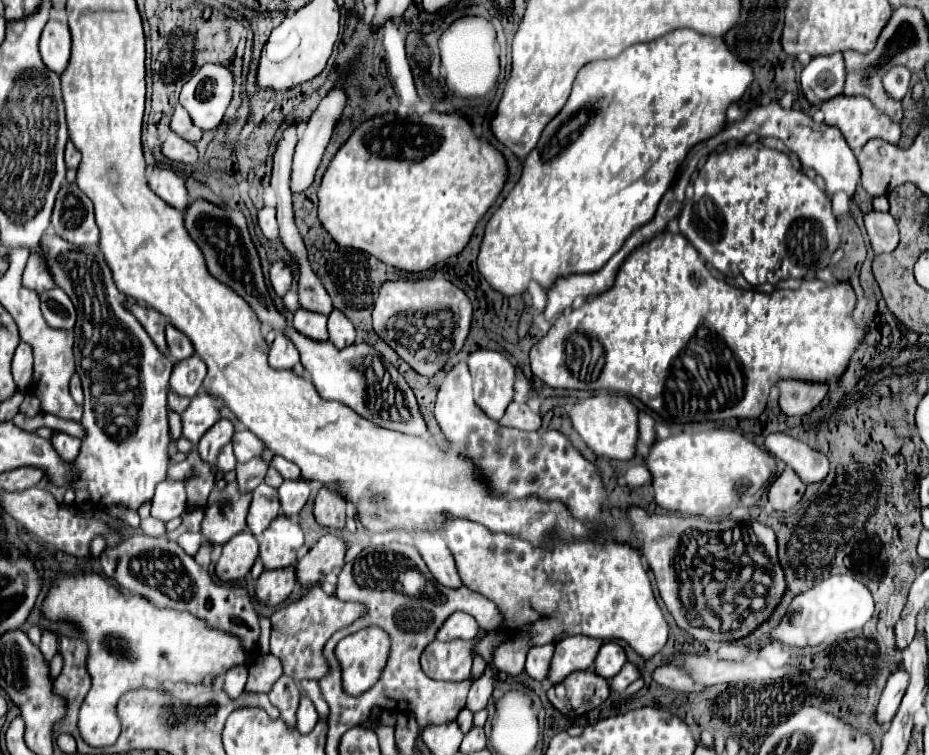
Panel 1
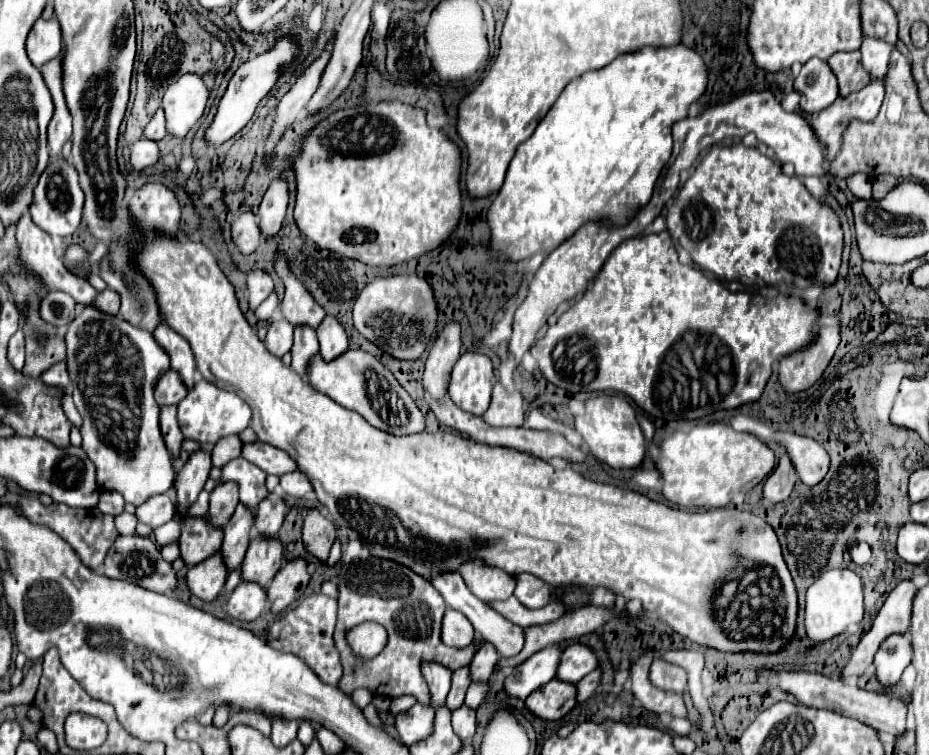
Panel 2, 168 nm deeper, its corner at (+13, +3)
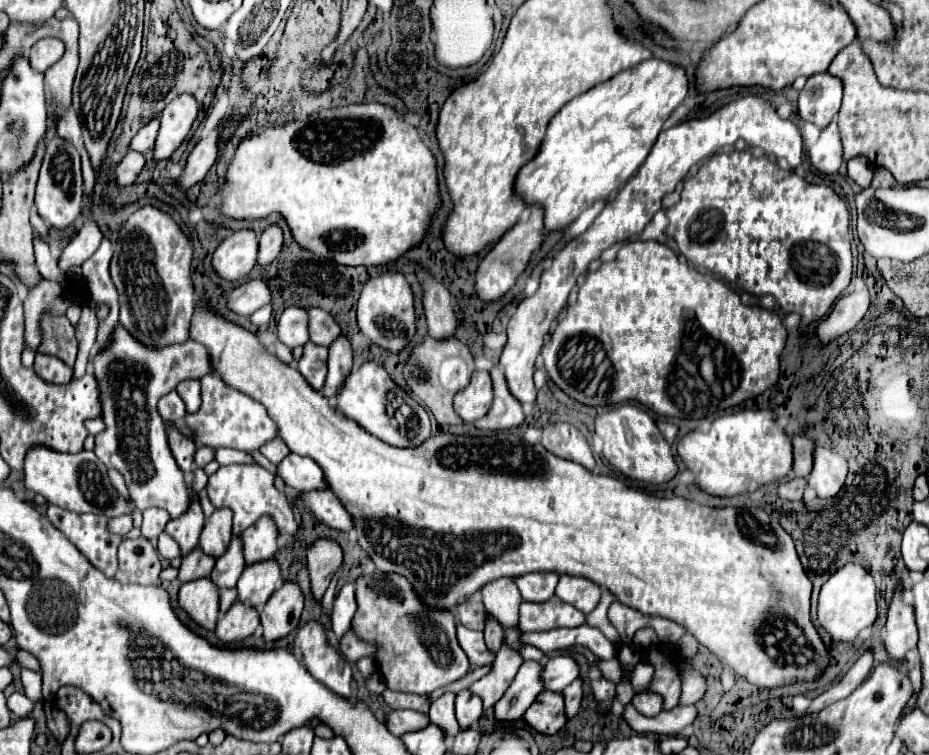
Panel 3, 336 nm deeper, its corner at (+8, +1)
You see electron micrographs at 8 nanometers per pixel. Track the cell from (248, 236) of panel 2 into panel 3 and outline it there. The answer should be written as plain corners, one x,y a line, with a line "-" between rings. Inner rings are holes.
237,230
225,238
213,252
211,266
227,282
243,280
257,262
259,238
251,230

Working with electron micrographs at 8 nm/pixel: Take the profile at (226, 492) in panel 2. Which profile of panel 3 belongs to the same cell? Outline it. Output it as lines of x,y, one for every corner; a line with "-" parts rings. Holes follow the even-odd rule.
215,510
205,520
201,540
199,540
199,548
205,554
213,558
219,558
221,554
225,554
231,542
231,518
233,518
233,512
229,510

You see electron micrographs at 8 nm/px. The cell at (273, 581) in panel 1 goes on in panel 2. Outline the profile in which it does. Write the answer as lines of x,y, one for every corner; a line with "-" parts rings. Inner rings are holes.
242,580
236,586
236,590
230,594
226,612
234,620
250,622
260,616
260,612
266,608
266,602
268,602
266,588
260,588
260,584
248,584
246,580

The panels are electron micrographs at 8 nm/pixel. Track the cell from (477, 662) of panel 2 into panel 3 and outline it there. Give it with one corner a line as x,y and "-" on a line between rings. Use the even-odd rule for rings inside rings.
489,614
487,620
485,620
485,630
483,630
483,634
485,634
485,642
487,642
489,650
497,652
499,646
501,646
501,642
503,642
503,626
501,626
491,614

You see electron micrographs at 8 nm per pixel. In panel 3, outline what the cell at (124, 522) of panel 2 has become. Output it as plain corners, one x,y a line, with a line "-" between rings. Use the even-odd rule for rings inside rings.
121,516
121,518
113,518
109,520
109,532
119,534
119,536
127,536
127,532
133,528
133,520
131,516

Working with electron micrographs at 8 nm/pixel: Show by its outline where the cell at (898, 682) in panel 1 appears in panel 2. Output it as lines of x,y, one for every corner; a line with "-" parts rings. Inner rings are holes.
894,634
884,640
874,658
876,678
884,690
900,682
900,676
904,668
910,664
910,658
912,658
912,648
906,636

